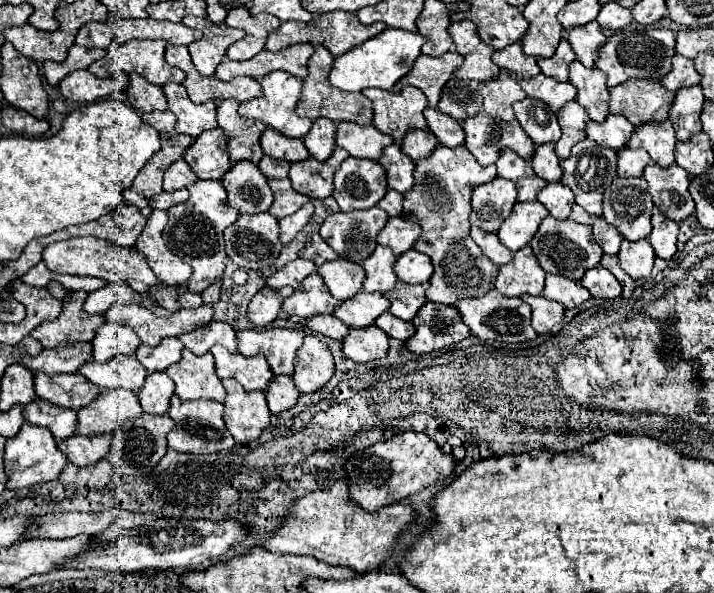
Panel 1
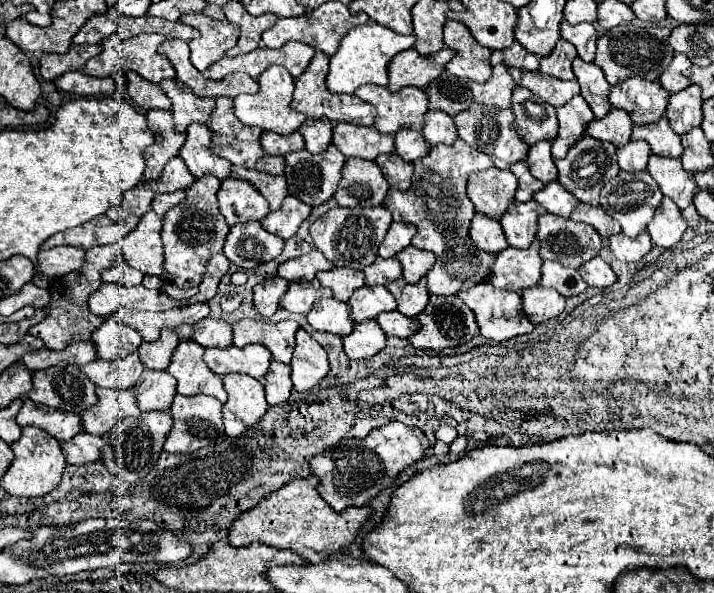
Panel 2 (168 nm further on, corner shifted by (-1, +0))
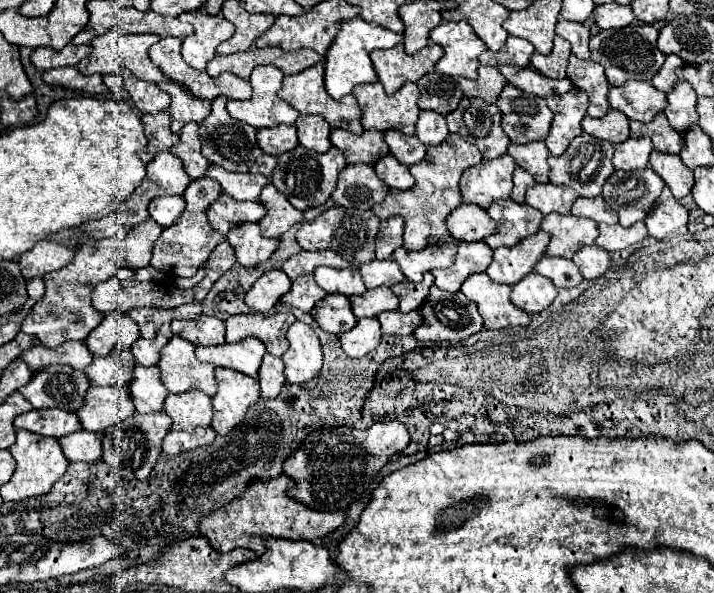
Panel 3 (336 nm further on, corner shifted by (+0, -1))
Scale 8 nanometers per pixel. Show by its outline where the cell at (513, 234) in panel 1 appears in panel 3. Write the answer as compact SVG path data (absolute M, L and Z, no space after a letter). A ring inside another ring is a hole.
M505 199L501 203L493 203L487 211L491 219L499 223L497 235L491 235L487 239L487 245L497 249L497 247L513 247L519 241L531 237L533 233L539 231L543 213L529 207L529 205L519 205L511 199Z

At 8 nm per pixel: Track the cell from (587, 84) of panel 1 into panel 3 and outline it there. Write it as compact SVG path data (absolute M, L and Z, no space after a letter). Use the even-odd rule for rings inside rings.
M575 55L569 57L569 67L567 67L567 77L571 79L571 83L585 91L589 97L589 109L587 115L591 117L603 117L609 111L609 103L607 103L607 91L609 91L609 83L605 79L603 67L593 63L593 61L583 61Z

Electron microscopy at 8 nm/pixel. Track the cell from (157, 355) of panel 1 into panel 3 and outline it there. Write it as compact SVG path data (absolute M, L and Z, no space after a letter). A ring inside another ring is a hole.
M163 323L161 329L157 331L157 335L153 339L139 339L137 343L133 343L131 347L131 353L135 357L135 361L143 367L153 367L157 365L157 359L159 359L159 351L161 347L173 337L171 333L171 327L169 323Z

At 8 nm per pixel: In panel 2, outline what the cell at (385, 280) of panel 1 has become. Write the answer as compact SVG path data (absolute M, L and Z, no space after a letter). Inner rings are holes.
M376 258L370 266L364 268L366 274L366 286L374 284L390 284L402 276L402 264L396 258Z

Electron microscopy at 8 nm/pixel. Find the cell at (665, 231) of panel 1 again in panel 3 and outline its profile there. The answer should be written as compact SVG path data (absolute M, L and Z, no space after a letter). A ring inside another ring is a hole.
M665 187L657 203L653 205L653 211L649 211L649 215L645 217L645 225L651 237L665 239L671 231L687 225L687 209L677 199L673 199L671 191Z

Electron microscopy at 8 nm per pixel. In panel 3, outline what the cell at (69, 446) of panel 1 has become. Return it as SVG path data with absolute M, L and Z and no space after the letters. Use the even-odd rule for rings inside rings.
M79 431L73 435L65 435L61 441L61 449L69 461L97 461L101 459L101 435Z

